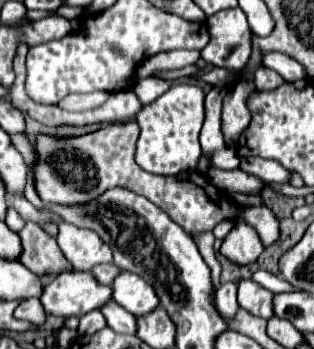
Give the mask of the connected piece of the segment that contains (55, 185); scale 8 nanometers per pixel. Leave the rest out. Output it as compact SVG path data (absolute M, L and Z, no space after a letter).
M137 121L127 123L111 123L101 127L99 131L79 135L79 137L53 137L39 133L35 139L35 163L31 165L35 191L45 205L79 205L99 197L103 191L111 187L125 187L133 193L139 193L161 207L175 223L179 223L185 233L197 235L203 231L211 231L223 219L245 221L253 225L263 241L263 245L271 245L279 237L279 219L267 207L245 207L239 209L235 203L227 201L227 205L219 207L215 203L215 189L207 183L207 179L199 171L185 171L175 177L161 177L143 171L135 163L135 143L137 143L139 127Z

